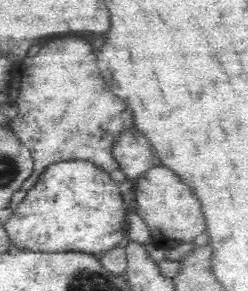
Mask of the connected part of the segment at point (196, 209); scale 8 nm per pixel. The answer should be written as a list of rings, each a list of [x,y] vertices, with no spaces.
[[[155,164],[149,171],[134,181],[137,198],[137,214],[147,223],[154,242],[163,248],[169,248],[193,240],[205,231],[205,221],[201,219],[201,204],[194,198],[193,192],[185,183],[181,183],[173,171]]]

